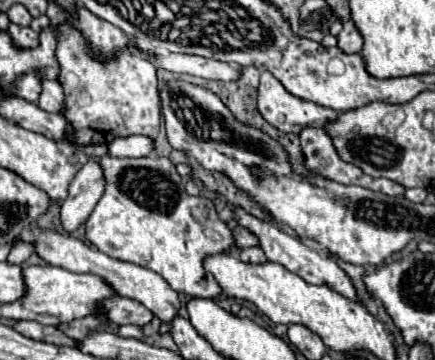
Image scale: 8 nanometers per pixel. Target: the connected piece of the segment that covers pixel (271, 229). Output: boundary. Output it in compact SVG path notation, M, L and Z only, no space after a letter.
M230 206L230 208L232 208L232 212L234 212L236 222L238 222L240 226L244 226L248 232L252 232L252 234L258 238L258 242L260 242L260 246L262 246L262 250L266 252L266 258L268 258L270 262L282 264L284 268L288 268L290 272L298 274L300 278L304 278L304 280L310 282L310 284L326 284L326 286L330 286L332 290L336 290L338 294L342 294L342 296L346 296L346 298L350 298L350 300L356 300L356 290L354 290L350 278L346 276L346 272L344 272L342 268L338 268L338 264L336 264L334 260L320 256L318 252L314 252L312 248L308 248L298 236L292 236L292 234L280 230L276 224L272 224L272 220L256 218L256 216L248 214L248 212L246 212L244 208L240 208L240 206Z

